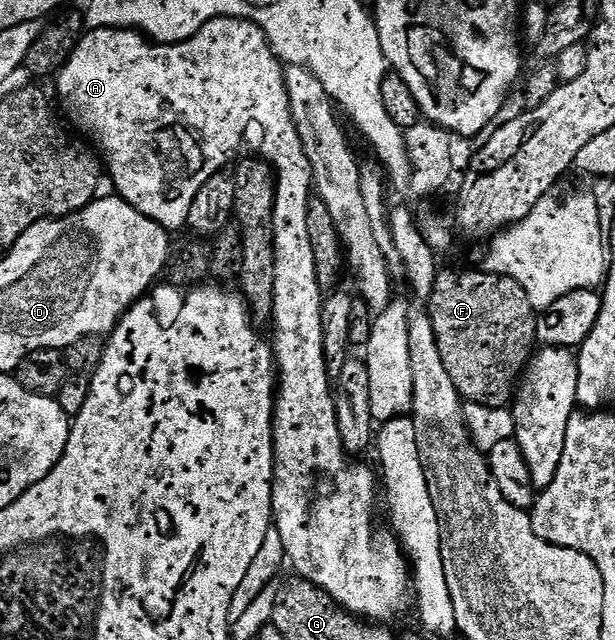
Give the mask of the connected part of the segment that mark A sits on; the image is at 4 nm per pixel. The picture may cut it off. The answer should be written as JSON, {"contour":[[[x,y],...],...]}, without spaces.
{"contour":[[[218,17],[209,23],[205,23],[205,27],[201,27],[201,31],[197,31],[197,35],[179,41],[175,45],[161,45],[158,41],[152,41],[134,29],[93,29],[84,32],[83,38],[79,40],[79,45],[73,51],[73,55],[67,60],[65,67],[59,70],[57,80],[59,80],[60,95],[71,104],[67,109],[68,114],[66,113],[69,121],[69,116],[71,116],[72,122],[70,121],[70,124],[84,138],[94,142],[98,152],[105,158],[105,169],[109,174],[109,181],[115,184],[114,192],[123,200],[129,202],[138,213],[153,219],[168,231],[183,229],[186,226],[189,219],[189,209],[197,197],[197,193],[201,191],[201,187],[204,187],[205,183],[209,182],[209,179],[224,172],[232,164],[231,156],[242,147],[243,140],[246,139],[251,125],[256,125],[263,132],[263,153],[261,155],[275,170],[277,291],[275,292],[275,312],[273,314],[273,326],[275,325],[273,352],[277,366],[277,396],[275,399],[275,426],[273,427],[273,439],[275,440],[275,490],[271,500],[273,528],[281,531],[281,543],[285,543],[287,561],[289,565],[295,568],[293,570],[298,576],[312,581],[319,588],[323,588],[336,604],[343,606],[348,612],[372,623],[391,623],[394,617],[399,617],[406,611],[407,597],[409,601],[409,590],[412,588],[413,581],[409,576],[409,561],[401,548],[400,542],[394,536],[391,536],[392,538],[375,537],[376,470],[374,469],[374,473],[367,465],[347,465],[349,454],[343,450],[341,431],[337,431],[333,381],[332,378],[327,376],[327,360],[323,354],[321,311],[323,310],[325,293],[317,279],[317,267],[313,259],[313,243],[309,243],[309,203],[313,199],[311,164],[309,163],[309,155],[305,155],[301,135],[297,133],[297,127],[291,114],[291,100],[285,83],[284,62],[280,61],[279,56],[272,51],[267,43],[267,37],[263,34],[261,27],[256,25],[254,21],[241,17]]]}

